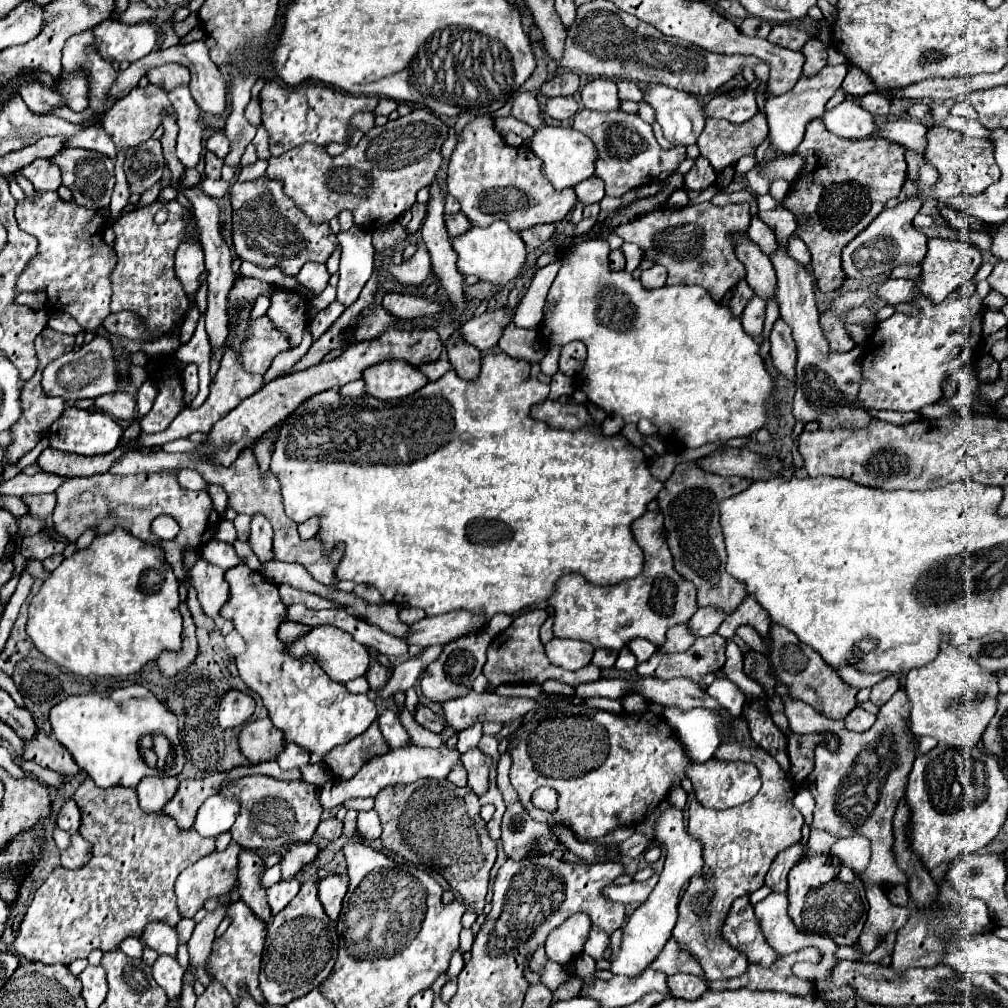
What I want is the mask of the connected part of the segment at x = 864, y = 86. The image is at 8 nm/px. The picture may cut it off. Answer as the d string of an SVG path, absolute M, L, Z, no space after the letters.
M848 64L848 74L846 74L844 82L842 82L842 90L844 90L846 94L850 94L850 96L856 96L856 98L866 96L866 94L870 94L870 92L880 92L880 90L872 84L872 80L870 80L860 68L854 68L852 64Z

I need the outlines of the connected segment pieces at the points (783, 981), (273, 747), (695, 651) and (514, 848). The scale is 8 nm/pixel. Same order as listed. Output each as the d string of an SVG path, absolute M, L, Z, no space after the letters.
M810 946L810 948L802 948L788 956L780 956L780 962L774 962L772 968L750 964L742 976L720 980L720 982L708 982L708 986L710 990L752 988L752 990L774 990L774 992L788 992L794 996L808 996L812 992L810 982L796 978L792 974L792 966L797 962L818 964L820 960L822 960L820 950Z
M268 718L246 724L238 734L240 752L248 758L250 764L260 764L276 758L278 750L282 750L282 740L284 734L278 728L274 728L274 724Z
M719 634L696 638L690 650L682 654L658 654L636 666L640 676L652 676L660 680L690 678L692 682L702 680L708 672L722 668L725 663L727 641Z
M502 754L500 756L500 762L498 762L498 788L500 788L500 792L504 796L504 802L506 802L506 812L504 812L504 818L502 818L502 838L500 838L506 858L522 860L522 858L528 858L528 856L556 854L558 850L564 850L564 844L554 834L554 826L558 826L558 822L548 822L548 824L540 824L538 822L536 824L528 816L526 808L522 808L522 804L518 800L518 794L516 794L514 786L510 784L508 772L510 772L510 756L508 754Z

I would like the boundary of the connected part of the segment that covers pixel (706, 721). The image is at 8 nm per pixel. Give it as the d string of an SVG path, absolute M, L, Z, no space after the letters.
M666 708L664 718L678 734L690 762L694 764L712 758L714 750L720 746L722 732L726 728L724 712L712 712L704 708L694 708L688 712Z

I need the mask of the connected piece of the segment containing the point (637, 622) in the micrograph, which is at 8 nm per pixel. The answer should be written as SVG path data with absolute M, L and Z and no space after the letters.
M646 512L632 524L632 534L636 544L644 552L644 570L630 580L612 584L612 586L596 586L584 580L580 574L564 574L558 578L552 596L548 598L548 604L554 608L554 634L556 638L574 638L574 640L584 640L590 642L594 648L610 648L610 650L620 650L626 646L632 638L646 638L656 646L662 646L666 640L666 630L676 626L676 624L686 624L692 614L698 610L696 606L696 588L692 582L684 580L672 566L672 554L666 546L664 540L664 520L660 512Z

